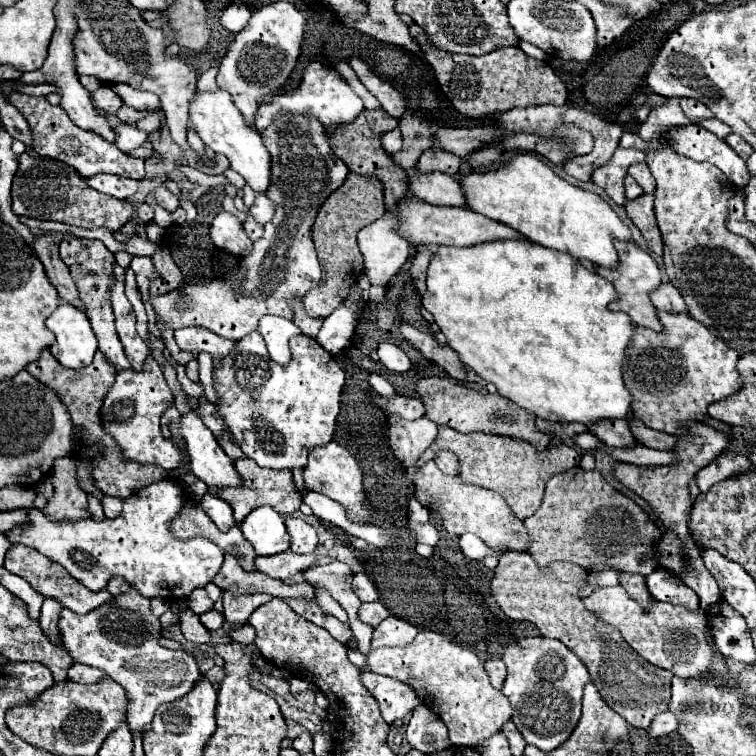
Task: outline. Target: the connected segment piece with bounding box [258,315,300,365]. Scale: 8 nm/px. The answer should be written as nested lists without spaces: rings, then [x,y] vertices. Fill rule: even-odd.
[[[266,315],[266,317],[262,317],[258,331],[262,333],[262,337],[268,345],[270,359],[279,365],[287,365],[288,357],[290,357],[288,341],[290,341],[290,337],[300,333],[296,323],[276,317],[276,315]]]

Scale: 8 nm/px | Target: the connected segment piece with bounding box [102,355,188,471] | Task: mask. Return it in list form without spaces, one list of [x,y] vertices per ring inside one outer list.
[[[148,355],[148,359],[144,361],[142,371],[126,369],[116,375],[114,387],[108,391],[102,405],[102,421],[104,429],[108,429],[108,433],[116,439],[126,459],[142,465],[160,465],[168,471],[178,469],[188,461],[182,447],[172,443],[172,439],[166,439],[160,431],[160,417],[172,405],[172,401],[174,395],[166,385],[158,361],[152,355]]]

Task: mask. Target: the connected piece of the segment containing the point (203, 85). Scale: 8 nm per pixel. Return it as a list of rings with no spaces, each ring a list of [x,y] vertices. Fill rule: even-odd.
[[[219,65],[210,68],[208,71],[203,73],[197,81],[197,91],[202,93],[206,91],[214,91],[217,88],[216,75],[218,73]]]

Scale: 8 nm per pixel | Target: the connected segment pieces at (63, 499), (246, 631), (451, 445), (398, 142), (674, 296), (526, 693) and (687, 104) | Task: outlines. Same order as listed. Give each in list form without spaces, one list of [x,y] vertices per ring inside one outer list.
[[[70,457],[56,459],[52,467],[54,495],[48,499],[42,513],[52,521],[78,521],[88,519],[86,493],[78,487],[76,463]]]
[[[246,623],[246,625],[242,625],[242,627],[236,627],[236,629],[228,631],[228,637],[230,637],[232,641],[238,641],[238,643],[244,643],[244,645],[250,645],[250,643],[254,643],[256,631],[254,631],[252,625]]]
[[[439,426],[438,432],[438,437],[430,449],[432,451],[448,449],[456,453],[460,461],[457,475],[462,481],[468,485],[478,485],[500,493],[506,499],[516,519],[526,519],[532,513],[536,513],[544,495],[546,481],[554,475],[560,475],[576,467],[580,461],[580,453],[568,445],[560,445],[552,449],[546,447],[544,451],[538,451],[528,441],[516,437],[502,437],[490,433],[458,433],[446,426]]]
[[[394,129],[394,131],[386,133],[386,137],[382,139],[382,145],[384,145],[384,149],[386,149],[390,155],[402,151],[402,135],[400,135],[400,129]]]
[[[662,283],[658,289],[654,289],[650,293],[650,299],[652,299],[652,305],[660,311],[670,311],[670,313],[686,313],[688,311],[684,305],[684,299],[676,291],[676,287],[670,283]]]
[[[532,637],[508,645],[502,659],[508,669],[502,693],[512,703],[514,725],[528,745],[546,753],[556,749],[568,739],[580,719],[582,689],[590,683],[588,669],[584,669],[584,663],[568,651],[562,641],[544,637]]]
[[[682,99],[682,101],[680,101],[680,107],[682,107],[684,115],[686,115],[692,123],[700,123],[700,121],[704,121],[704,119],[714,117],[712,111],[710,111],[704,103],[700,103],[700,101],[696,101],[696,99]]]

